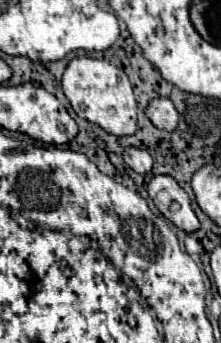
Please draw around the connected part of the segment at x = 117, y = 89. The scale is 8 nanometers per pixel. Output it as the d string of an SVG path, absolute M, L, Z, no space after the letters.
M79 56L69 62L63 74L63 94L77 116L101 126L113 136L129 136L137 130L137 102L125 72L105 60Z

